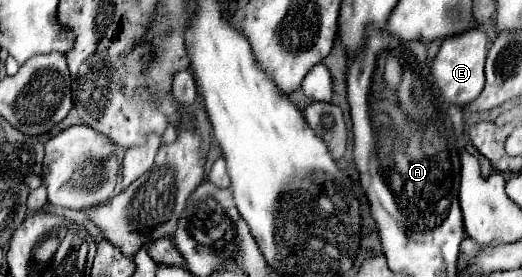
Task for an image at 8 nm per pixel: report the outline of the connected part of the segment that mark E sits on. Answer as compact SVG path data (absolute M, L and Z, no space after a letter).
M470 29L470 31L464 31L462 35L452 35L450 39L442 41L440 51L432 63L432 75L446 103L464 107L482 93L484 81L486 81L484 77L486 51L488 51L488 37L482 29Z

